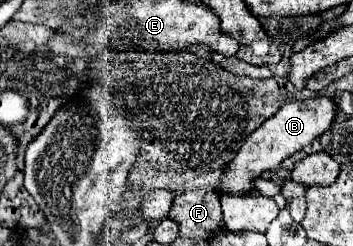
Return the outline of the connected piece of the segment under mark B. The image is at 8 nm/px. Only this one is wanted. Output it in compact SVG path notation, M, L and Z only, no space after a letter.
M325 96L307 98L303 102L289 102L285 104L275 116L265 120L253 134L247 136L243 146L239 148L237 156L227 164L227 170L221 176L219 196L233 194L233 196L249 196L255 192L255 180L269 168L279 168L279 164L293 156L297 150L309 146L317 136L321 136L333 122L335 116L335 102Z

